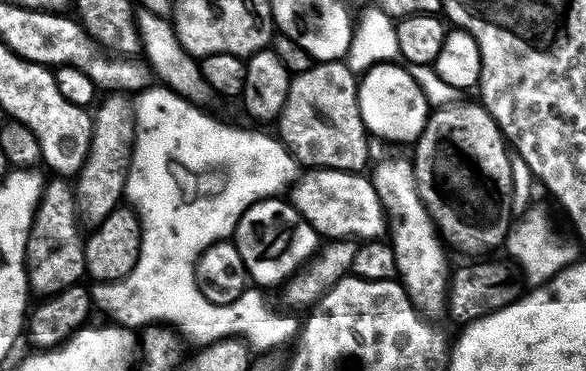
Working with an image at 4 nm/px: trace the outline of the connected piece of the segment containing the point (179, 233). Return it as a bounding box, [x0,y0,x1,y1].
[92,85,299,345]

